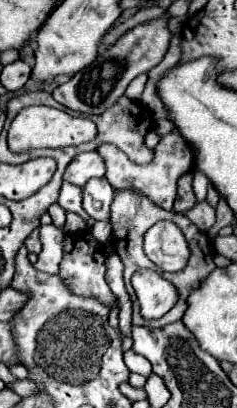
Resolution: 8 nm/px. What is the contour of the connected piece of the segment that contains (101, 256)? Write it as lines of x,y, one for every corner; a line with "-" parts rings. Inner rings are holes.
89,230
85,232
77,232
77,234
65,234
63,240
63,262
59,266
59,278
63,278
63,284
67,284
67,288
73,294
79,294
83,298
99,298
99,302
103,302
107,308
113,308
117,302
117,296
109,290
107,282
105,282
105,272
107,272
107,256
105,252
99,248
99,242
91,236

